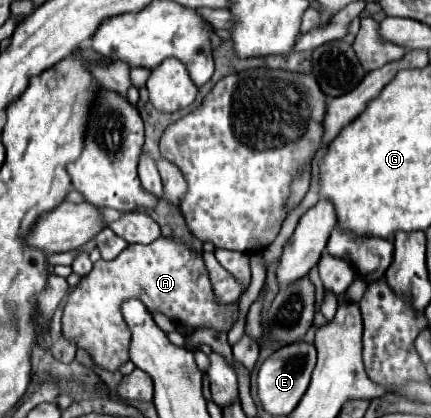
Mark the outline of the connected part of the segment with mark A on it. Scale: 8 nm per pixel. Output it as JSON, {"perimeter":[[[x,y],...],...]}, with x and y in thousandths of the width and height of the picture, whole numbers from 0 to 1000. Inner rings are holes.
{"perimeter":[[[369,569],[341,589],[295,589],[267,622],[220,627],[216,646],[188,665],[183,684],[160,703],[146,746],[146,794],[183,833],[202,837],[216,861],[267,890],[299,861],[299,785],[281,756],[281,722],[318,713],[336,722],[346,746],[378,746],[397,766],[434,770],[452,785],[490,780],[531,789],[550,761],[550,732],[503,732],[494,722],[490,675],[471,617],[401,569]]]}

